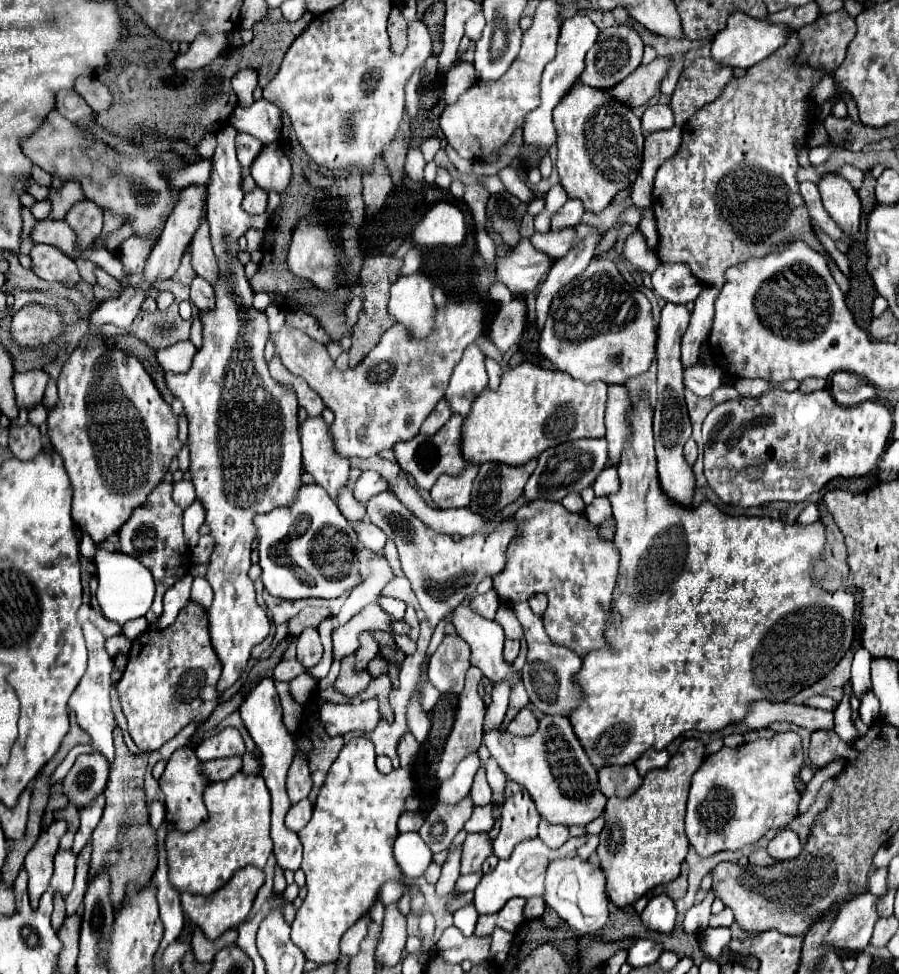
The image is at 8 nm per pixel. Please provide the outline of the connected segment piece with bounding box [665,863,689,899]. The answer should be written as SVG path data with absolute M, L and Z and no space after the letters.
M683 863L681 875L675 881L671 881L669 885L665 885L665 893L671 899L681 899L687 893L687 875L689 875L689 867L687 867L687 863Z

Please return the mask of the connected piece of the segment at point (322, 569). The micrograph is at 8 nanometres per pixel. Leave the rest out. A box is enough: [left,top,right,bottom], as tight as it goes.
[253,485,359,599]

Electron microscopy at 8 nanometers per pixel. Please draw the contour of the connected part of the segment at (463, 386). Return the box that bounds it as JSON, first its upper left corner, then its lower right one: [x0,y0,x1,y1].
[445,343,487,415]

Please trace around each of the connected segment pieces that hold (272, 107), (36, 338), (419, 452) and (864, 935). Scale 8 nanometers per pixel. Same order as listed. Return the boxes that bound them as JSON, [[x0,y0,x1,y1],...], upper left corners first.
[[231,97,281,143],[11,303,63,347],[393,415,469,489],[825,893,879,951]]

